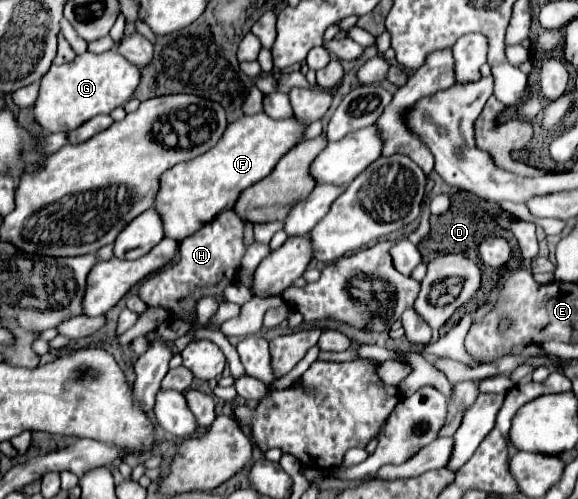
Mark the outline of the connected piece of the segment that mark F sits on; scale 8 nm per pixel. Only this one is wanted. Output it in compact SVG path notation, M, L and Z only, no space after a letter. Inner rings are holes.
M265 113L243 115L227 127L221 143L213 149L165 171L161 175L161 189L155 201L155 209L163 217L165 235L181 241L199 231L205 223L211 223L221 211L233 209L241 191L265 179L279 159L303 139L305 131L307 125L295 115L289 119L273 119Z

